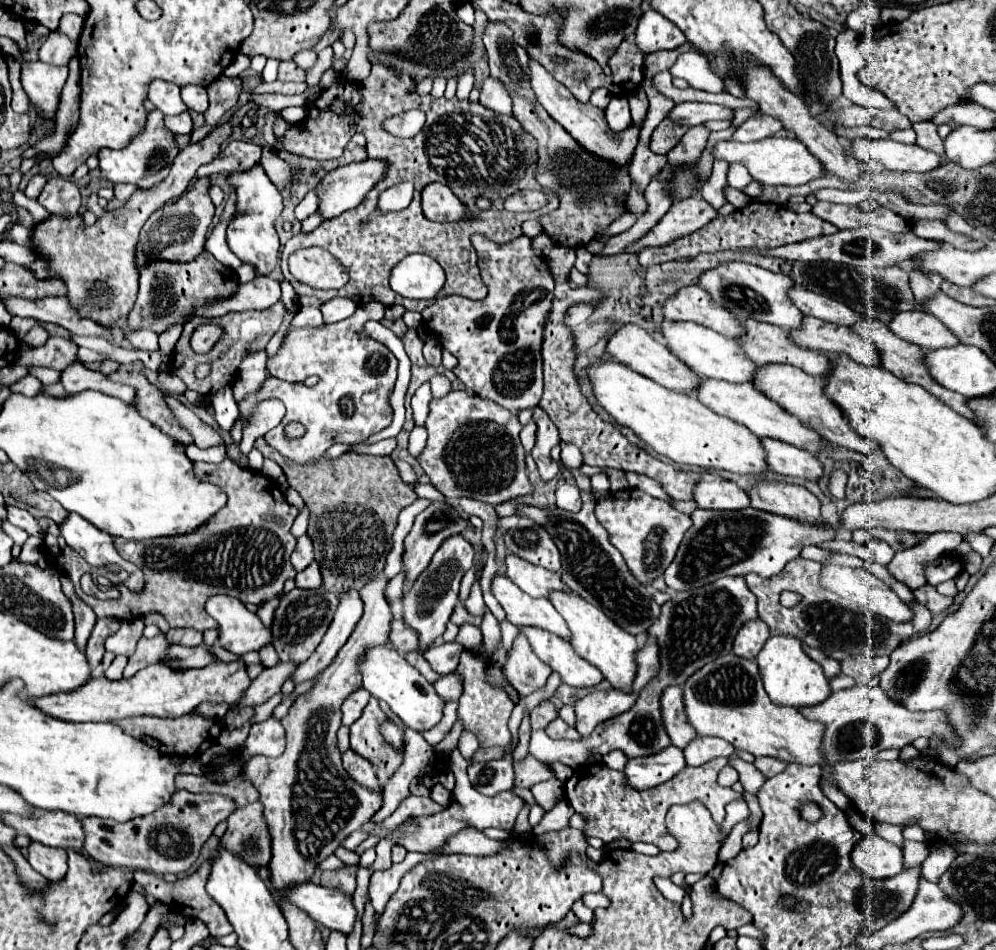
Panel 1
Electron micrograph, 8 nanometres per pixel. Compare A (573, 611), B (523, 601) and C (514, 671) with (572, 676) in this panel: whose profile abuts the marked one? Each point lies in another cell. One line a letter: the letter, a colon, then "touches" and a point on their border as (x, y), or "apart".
A: touches (586, 659)
B: touches (546, 631)
C: touches (534, 652)

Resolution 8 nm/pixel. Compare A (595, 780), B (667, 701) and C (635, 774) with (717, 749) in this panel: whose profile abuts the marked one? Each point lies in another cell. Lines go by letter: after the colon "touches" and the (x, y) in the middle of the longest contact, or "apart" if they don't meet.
A: touches (707, 761)
B: touches (690, 742)
C: touches (683, 759)

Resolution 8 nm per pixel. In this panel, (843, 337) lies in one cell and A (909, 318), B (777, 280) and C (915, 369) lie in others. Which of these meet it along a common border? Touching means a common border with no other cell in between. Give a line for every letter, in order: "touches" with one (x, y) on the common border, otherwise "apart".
A: apart
B: touches (800, 326)
C: touches (871, 340)

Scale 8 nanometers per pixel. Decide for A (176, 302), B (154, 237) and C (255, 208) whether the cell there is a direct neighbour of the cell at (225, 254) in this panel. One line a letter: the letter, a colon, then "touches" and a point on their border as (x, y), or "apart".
A: touches (218, 260)
B: touches (205, 240)
C: touches (228, 245)

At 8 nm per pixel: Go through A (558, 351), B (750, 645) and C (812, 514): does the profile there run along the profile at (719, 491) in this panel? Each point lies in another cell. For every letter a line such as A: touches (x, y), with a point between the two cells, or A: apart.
A: touches (694, 486)
B: apart
C: touches (749, 498)

